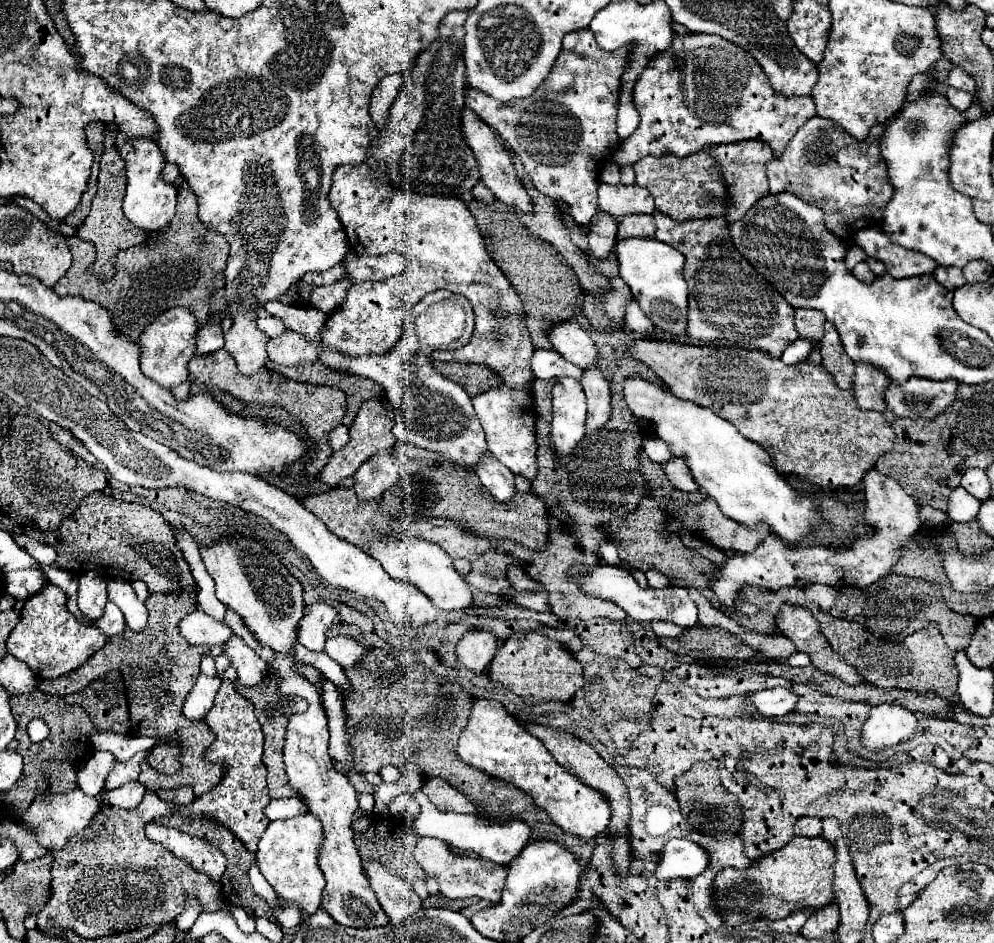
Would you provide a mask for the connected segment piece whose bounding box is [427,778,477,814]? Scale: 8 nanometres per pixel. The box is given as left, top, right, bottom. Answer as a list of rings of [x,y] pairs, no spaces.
[[[429,778],[427,780],[427,796],[429,800],[443,812],[467,812],[477,814],[477,808],[467,802],[467,798],[447,784],[443,778]]]

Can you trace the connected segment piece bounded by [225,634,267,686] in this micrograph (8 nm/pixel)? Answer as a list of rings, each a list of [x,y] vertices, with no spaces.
[[[233,634],[233,638],[227,642],[225,654],[233,660],[233,668],[237,668],[239,674],[239,684],[243,686],[251,686],[259,680],[263,680],[265,672],[267,672],[267,664],[249,648],[245,646],[245,642]]]

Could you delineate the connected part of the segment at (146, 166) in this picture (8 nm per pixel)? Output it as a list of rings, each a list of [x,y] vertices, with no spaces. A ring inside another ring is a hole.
[[[115,136],[119,154],[123,156],[127,164],[127,194],[123,200],[123,212],[125,216],[137,224],[139,228],[163,228],[171,222],[177,206],[177,190],[173,184],[167,184],[161,180],[161,170],[165,166],[163,154],[157,148],[155,140],[149,138],[139,138],[131,140],[127,136]]]

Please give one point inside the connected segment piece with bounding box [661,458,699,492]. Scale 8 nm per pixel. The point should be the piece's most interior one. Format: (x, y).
(676, 470)

